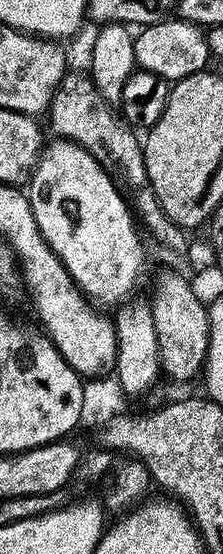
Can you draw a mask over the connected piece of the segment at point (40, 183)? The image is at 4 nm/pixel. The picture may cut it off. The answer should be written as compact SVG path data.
M55 140L44 149L29 179L29 197L33 216L37 216L37 228L53 248L53 252L65 264L79 289L100 307L118 308L136 293L135 285L147 270L147 250L143 247L140 227L132 207L119 195L116 179L103 170L102 164L76 142Z

